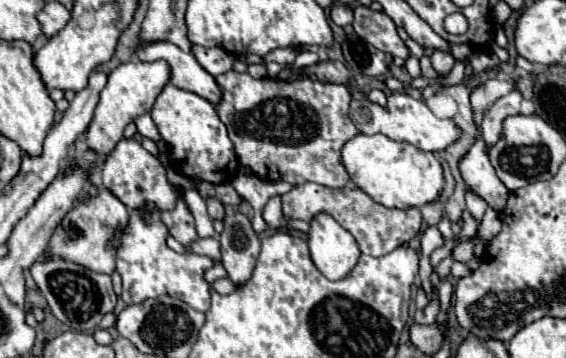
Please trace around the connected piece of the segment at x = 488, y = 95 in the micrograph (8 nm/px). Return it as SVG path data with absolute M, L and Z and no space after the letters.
M488 79L484 85L480 85L478 89L474 89L470 101L472 101L472 107L474 107L474 119L476 123L480 125L482 123L482 115L484 115L484 109L494 103L496 99L504 97L506 93L514 91L516 89L516 81L514 79Z

